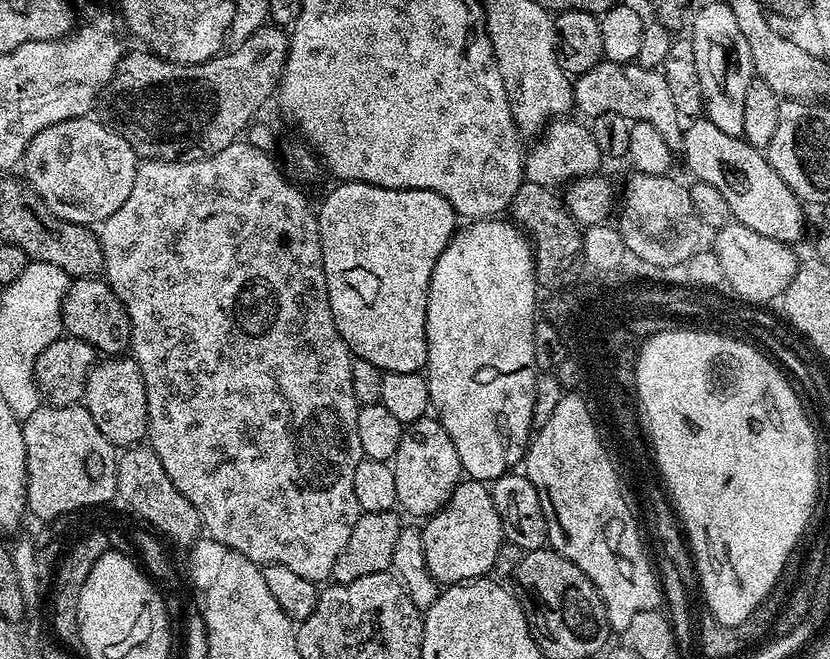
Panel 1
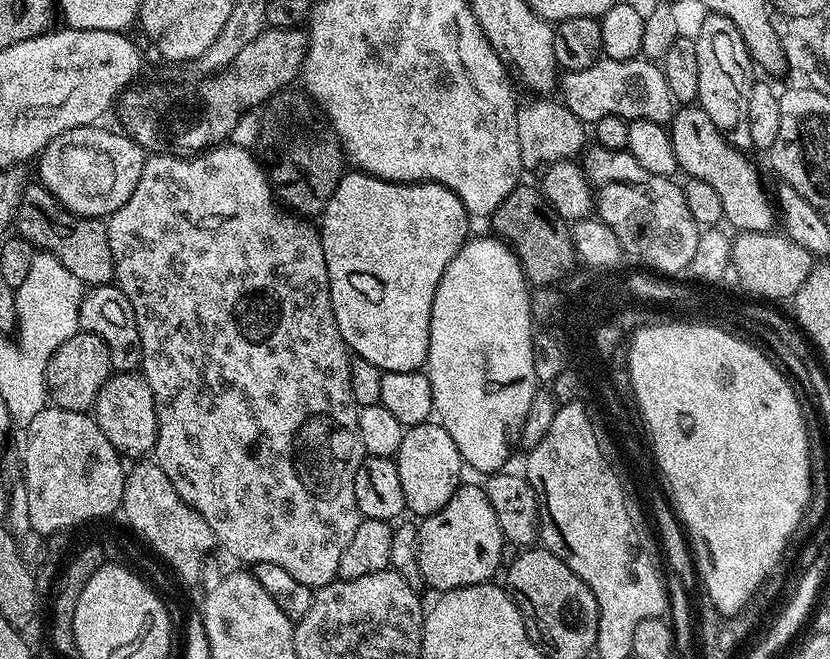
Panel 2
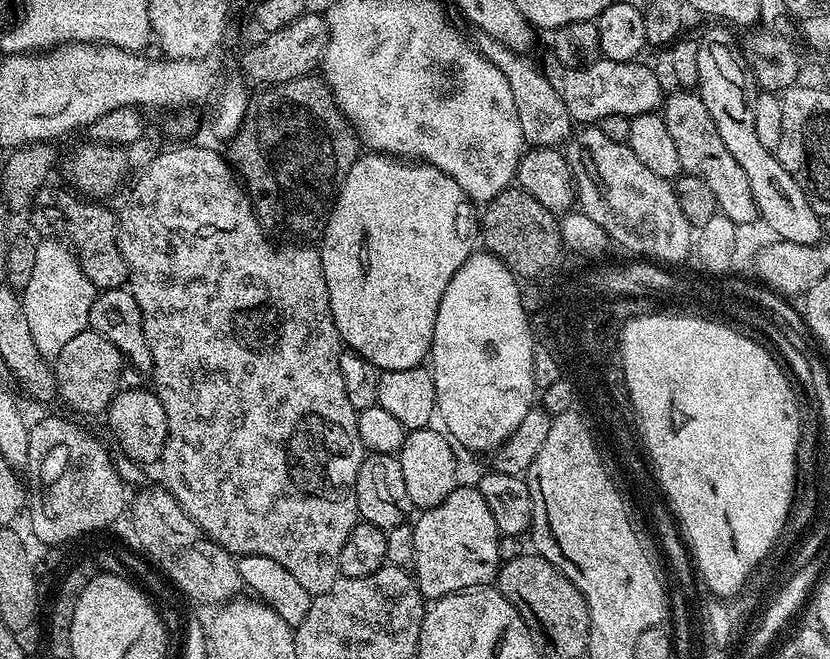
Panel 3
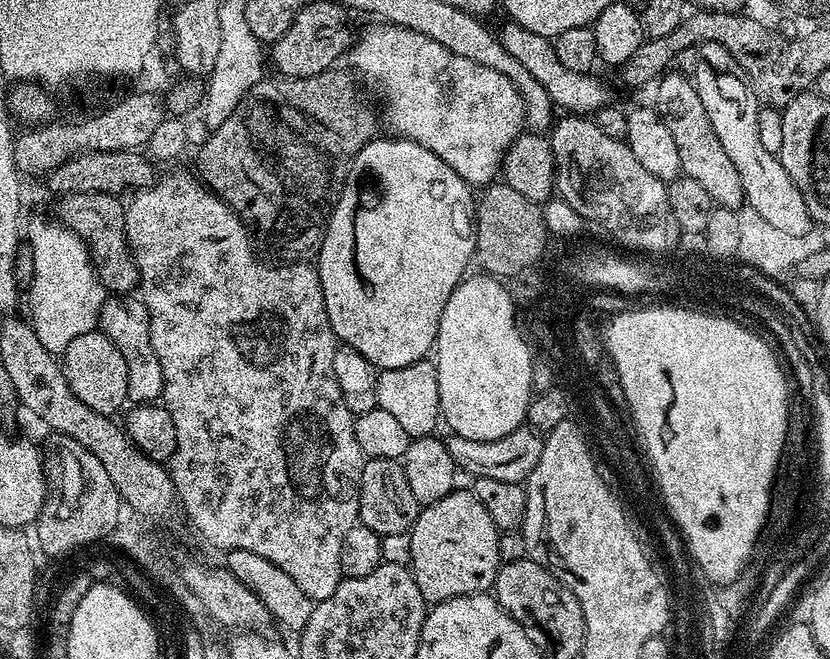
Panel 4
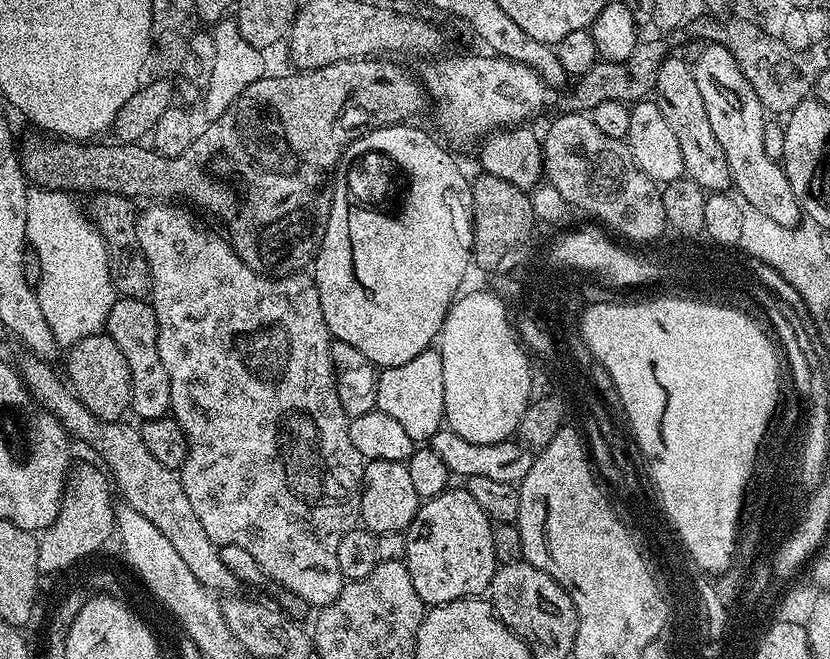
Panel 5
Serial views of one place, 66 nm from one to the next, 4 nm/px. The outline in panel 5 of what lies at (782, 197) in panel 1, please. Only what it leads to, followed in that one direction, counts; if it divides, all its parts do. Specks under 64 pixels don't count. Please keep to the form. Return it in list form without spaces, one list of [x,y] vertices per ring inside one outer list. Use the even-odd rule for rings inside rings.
[[[669,54],[662,62],[658,69],[654,99],[678,141],[682,166],[691,172],[689,178],[708,194],[728,192],[733,187],[730,166],[726,166],[726,154],[722,154],[722,146],[718,146],[718,138],[714,138],[714,130],[710,130],[710,118],[706,118],[706,106],[698,91],[693,65],[683,55]]]

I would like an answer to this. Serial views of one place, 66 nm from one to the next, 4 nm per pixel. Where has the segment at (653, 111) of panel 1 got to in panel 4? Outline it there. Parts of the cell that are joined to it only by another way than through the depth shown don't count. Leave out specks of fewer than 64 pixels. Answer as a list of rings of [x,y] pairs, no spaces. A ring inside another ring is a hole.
[[[509,20],[504,24],[498,30],[498,39],[502,46],[530,70],[530,75],[546,90],[557,109],[565,108],[563,111],[568,114],[594,114],[599,108],[609,107],[606,81],[599,80],[596,74],[585,74],[562,66],[562,62],[558,62],[556,57],[555,43],[549,37],[534,34],[522,25]]]

